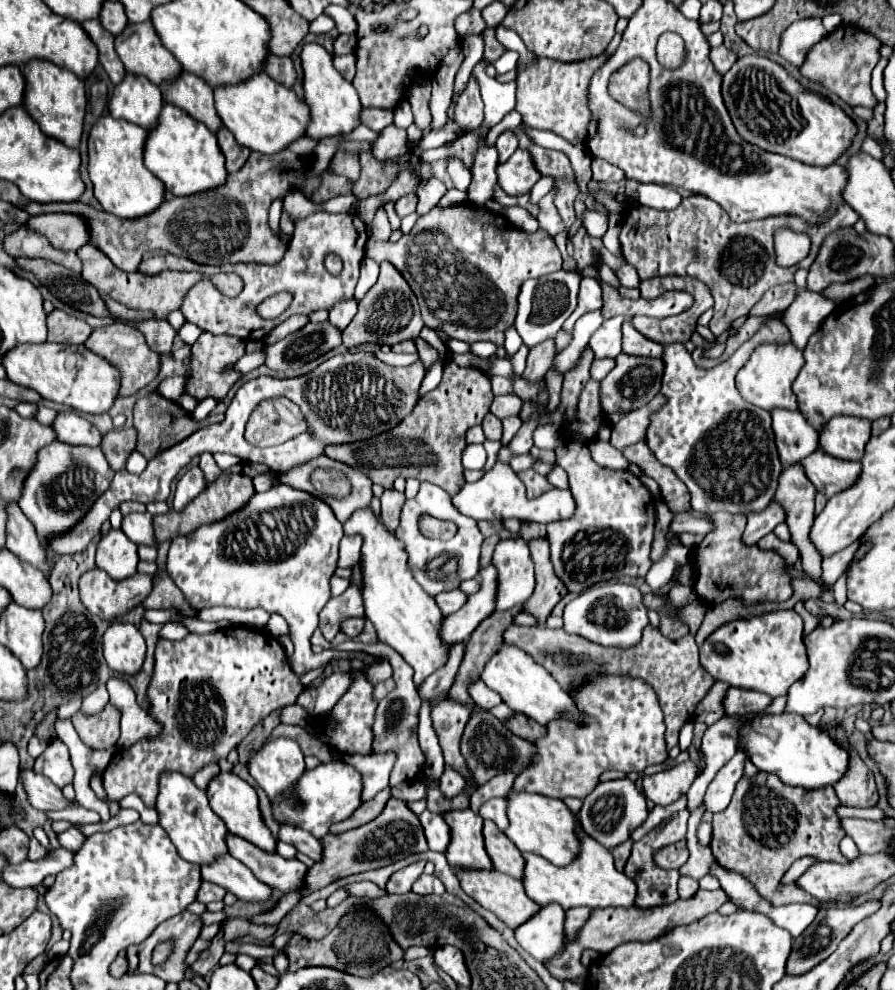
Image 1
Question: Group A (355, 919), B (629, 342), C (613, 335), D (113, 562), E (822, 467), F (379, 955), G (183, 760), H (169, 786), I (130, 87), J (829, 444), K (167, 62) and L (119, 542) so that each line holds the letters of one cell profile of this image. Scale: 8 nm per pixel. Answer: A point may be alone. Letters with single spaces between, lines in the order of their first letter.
A F
B
C
D L
E
G
H
I
J
K

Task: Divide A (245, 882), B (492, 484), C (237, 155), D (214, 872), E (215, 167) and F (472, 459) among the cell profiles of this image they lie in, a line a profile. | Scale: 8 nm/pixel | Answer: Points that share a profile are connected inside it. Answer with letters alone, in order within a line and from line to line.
A D
B
C
E
F

